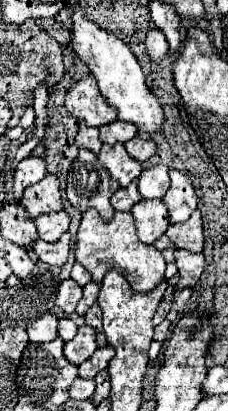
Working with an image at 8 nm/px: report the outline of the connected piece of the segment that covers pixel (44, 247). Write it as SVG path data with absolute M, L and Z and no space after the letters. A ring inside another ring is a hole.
M63 233L59 241L55 243L47 243L47 241L35 241L33 245L37 257L41 261L45 261L47 265L57 265L61 267L65 261L67 261L67 255L69 255L69 249L71 249L71 235L69 233Z

